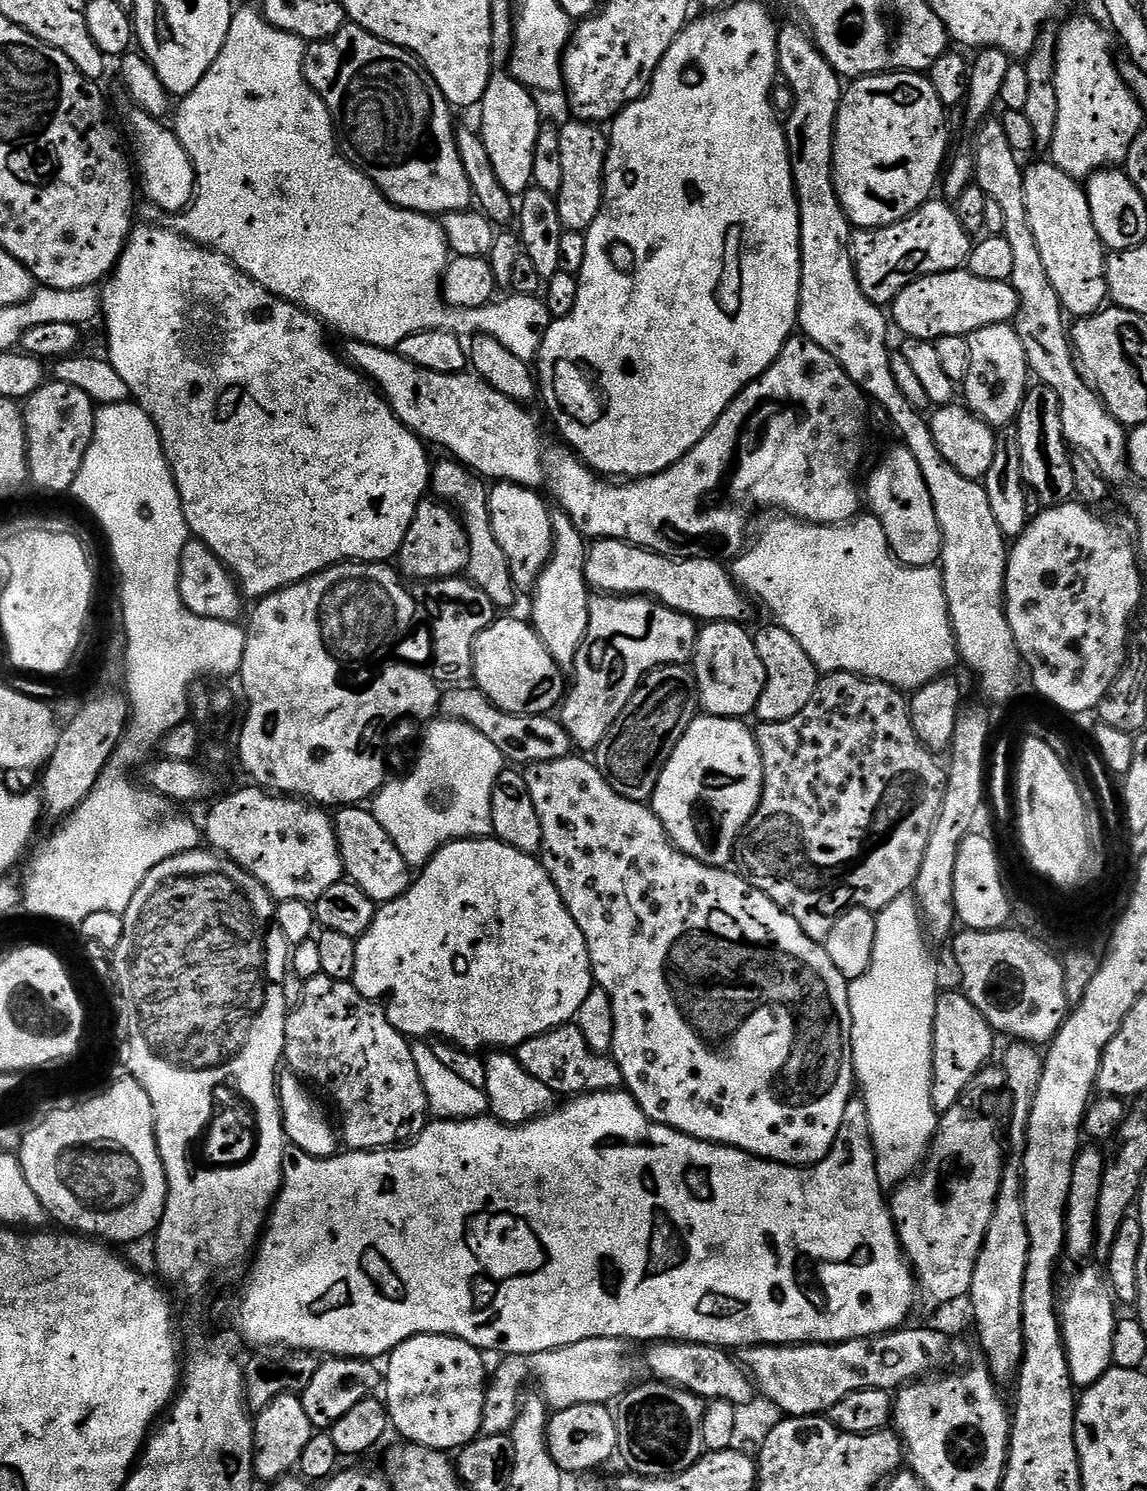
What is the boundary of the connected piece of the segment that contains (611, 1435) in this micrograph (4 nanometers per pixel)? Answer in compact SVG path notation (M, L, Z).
M579 1404L562 1408L551 1413L548 1421L548 1449L550 1458L560 1467L561 1472L588 1474L599 1464L617 1455L618 1430L615 1428L614 1412L608 1404Z

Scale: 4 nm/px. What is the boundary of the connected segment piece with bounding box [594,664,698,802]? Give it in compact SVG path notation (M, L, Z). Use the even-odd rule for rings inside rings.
M664 664L649 672L641 680L636 693L626 702L622 714L610 726L606 738L594 749L597 770L610 782L610 786L622 798L651 801L658 786L658 778L674 754L674 746L686 734L690 722L698 715L698 693L695 675L687 667ZM697 708L697 709L696 709Z

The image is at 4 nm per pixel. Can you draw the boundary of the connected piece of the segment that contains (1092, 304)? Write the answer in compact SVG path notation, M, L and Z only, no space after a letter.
M1051 162L1027 165L1024 168L1024 189L1030 230L1034 230L1038 254L1042 254L1050 286L1054 286L1058 294L1061 309L1072 318L1093 316L1105 307L1108 283L1104 277L1106 249L1098 230L1094 230L1087 191L1081 181L1070 178Z

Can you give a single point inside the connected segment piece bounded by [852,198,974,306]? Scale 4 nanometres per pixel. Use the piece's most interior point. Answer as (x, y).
(930, 239)

